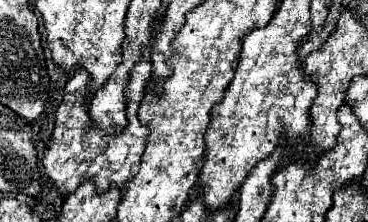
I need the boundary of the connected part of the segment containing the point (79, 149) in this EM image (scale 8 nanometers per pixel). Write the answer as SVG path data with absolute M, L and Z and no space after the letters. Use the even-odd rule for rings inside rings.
M145 49L143 61L135 67L131 73L131 81L127 85L127 111L129 111L129 127L125 135L113 135L113 131L93 131L91 129L91 119L87 115L85 107L85 87L89 83L89 73L87 71L75 71L71 81L65 85L65 95L63 101L59 103L55 111L55 129L51 133L51 139L45 143L41 165L43 171L51 183L51 189L57 191L59 195L67 197L75 193L79 185L85 181L95 183L97 193L109 191L109 187L115 183L121 193L127 191L127 185L133 175L137 175L139 165L141 165L141 155L145 151L147 135L149 129L143 127L137 119L137 109L143 97L143 87L151 75L151 63L149 63L149 49Z

